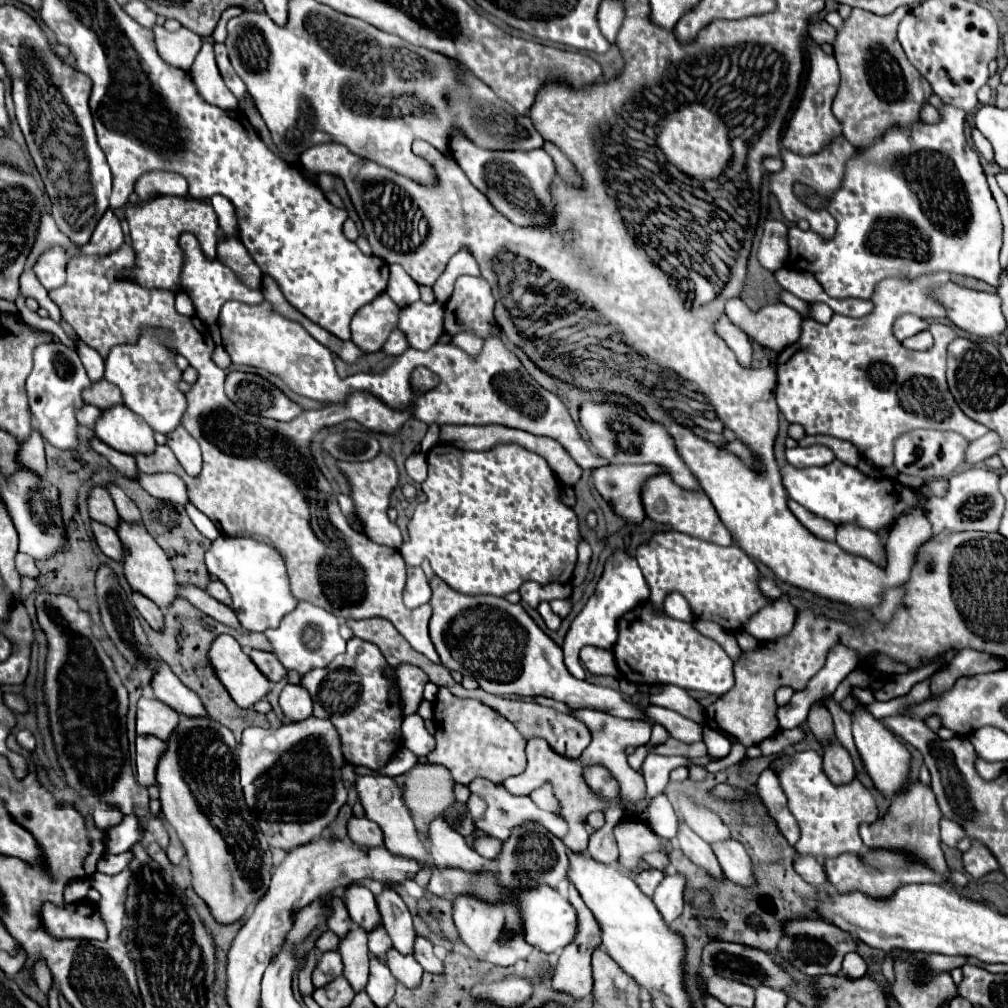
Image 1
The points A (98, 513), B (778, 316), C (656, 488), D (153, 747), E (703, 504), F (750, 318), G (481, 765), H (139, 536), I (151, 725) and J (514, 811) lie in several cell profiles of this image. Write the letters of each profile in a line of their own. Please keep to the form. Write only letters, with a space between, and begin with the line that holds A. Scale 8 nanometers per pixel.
A
B F
C E
D
G
H
I
J

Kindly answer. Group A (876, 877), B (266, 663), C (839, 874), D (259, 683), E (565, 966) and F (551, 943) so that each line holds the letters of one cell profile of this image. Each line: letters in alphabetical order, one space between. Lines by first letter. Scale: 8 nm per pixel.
A C
B
D
E
F

